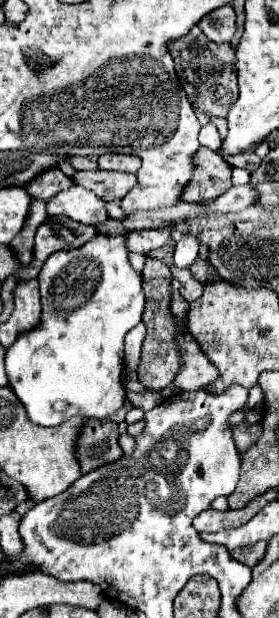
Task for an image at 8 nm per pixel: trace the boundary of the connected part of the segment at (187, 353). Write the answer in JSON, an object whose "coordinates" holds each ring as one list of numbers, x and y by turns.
{"coordinates":[[178,334,176,344,182,354,182,364,180,364,180,370,174,378,178,388,192,392,192,390,200,390,202,386,206,386,214,378,218,378,216,376,218,370,214,368,214,364,210,364,206,360,206,356,202,356,202,350,198,348,198,344,192,338]]}

